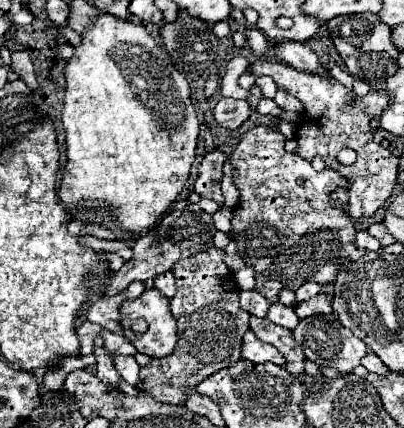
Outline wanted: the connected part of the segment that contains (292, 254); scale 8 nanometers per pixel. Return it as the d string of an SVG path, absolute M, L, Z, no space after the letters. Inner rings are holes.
M267 125L253 127L247 131L237 149L231 153L229 163L235 169L233 183L239 189L239 203L233 209L229 239L237 243L237 251L243 257L245 265L255 269L255 291L267 297L269 303L279 301L279 293L283 289L299 289L307 281L315 283L331 283L335 279L335 271L339 269L339 261L355 261L365 251L355 247L355 227L347 213L331 203L331 193L339 187L345 187L347 181L337 175L333 169L315 171L309 161L301 159L295 153L285 151L285 137Z

